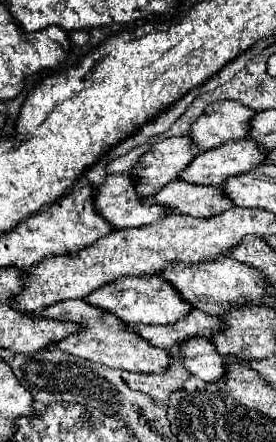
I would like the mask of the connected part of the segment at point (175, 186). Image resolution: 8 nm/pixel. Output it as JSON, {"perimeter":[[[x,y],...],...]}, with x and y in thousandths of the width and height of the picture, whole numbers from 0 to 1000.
{"perimeter":[[[649,407],[598,416],[569,439],[518,448],[525,462],[583,462],[649,484],[685,484],[699,493],[764,493],[808,484],[830,471],[851,471],[822,443],[801,439],[801,425],[699,421]]]}

